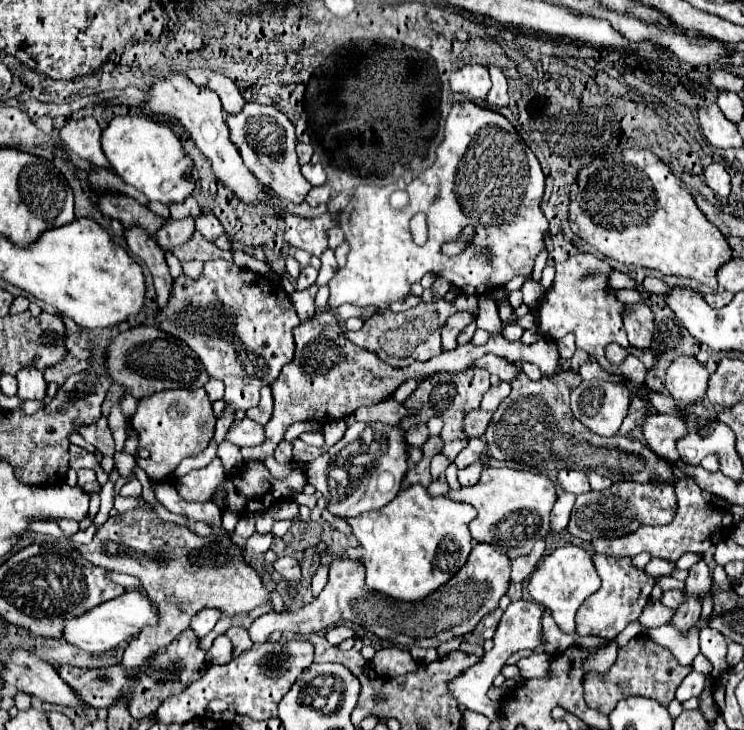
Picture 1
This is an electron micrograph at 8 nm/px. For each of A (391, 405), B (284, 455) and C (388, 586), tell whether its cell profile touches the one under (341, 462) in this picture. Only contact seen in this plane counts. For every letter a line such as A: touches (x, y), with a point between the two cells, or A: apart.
A: touches (373, 421)
B: apart
C: touches (375, 509)

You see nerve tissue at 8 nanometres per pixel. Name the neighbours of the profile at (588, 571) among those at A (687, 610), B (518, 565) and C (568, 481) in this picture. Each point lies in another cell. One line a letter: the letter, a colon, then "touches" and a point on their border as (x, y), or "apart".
A: apart
B: touches (533, 568)
C: apart

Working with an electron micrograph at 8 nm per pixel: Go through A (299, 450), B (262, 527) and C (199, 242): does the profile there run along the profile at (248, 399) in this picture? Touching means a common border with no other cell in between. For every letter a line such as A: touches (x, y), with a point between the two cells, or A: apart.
A: apart
B: apart
C: touches (218, 258)

